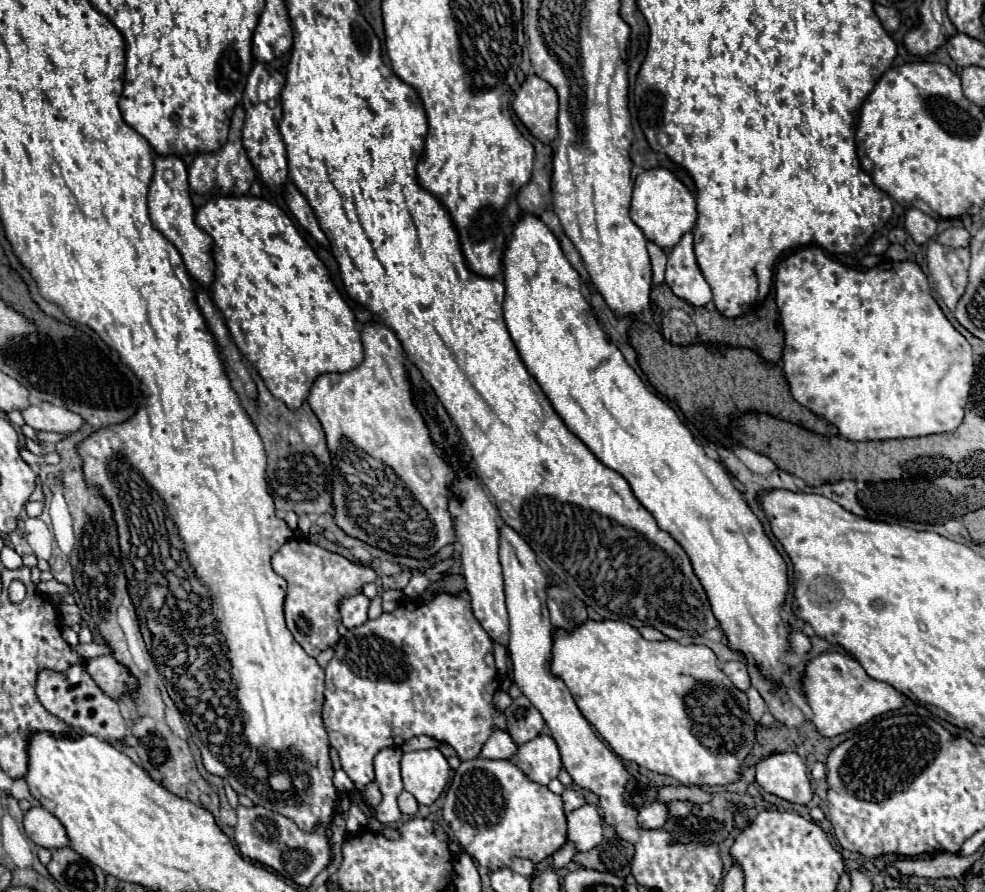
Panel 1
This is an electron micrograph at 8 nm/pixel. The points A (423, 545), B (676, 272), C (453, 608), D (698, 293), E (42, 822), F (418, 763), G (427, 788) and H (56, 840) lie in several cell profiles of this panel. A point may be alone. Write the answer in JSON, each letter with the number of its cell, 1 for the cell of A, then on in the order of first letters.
{"A":1,"B":2,"C":3,"D":2,"E":4,"F":5,"G":5,"H":4}

